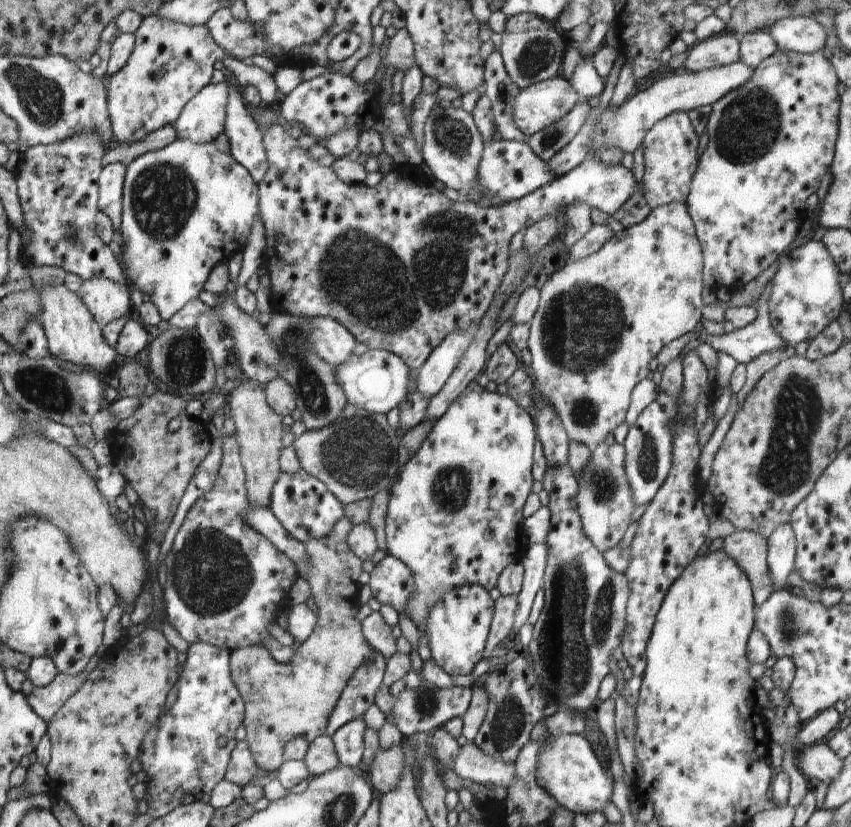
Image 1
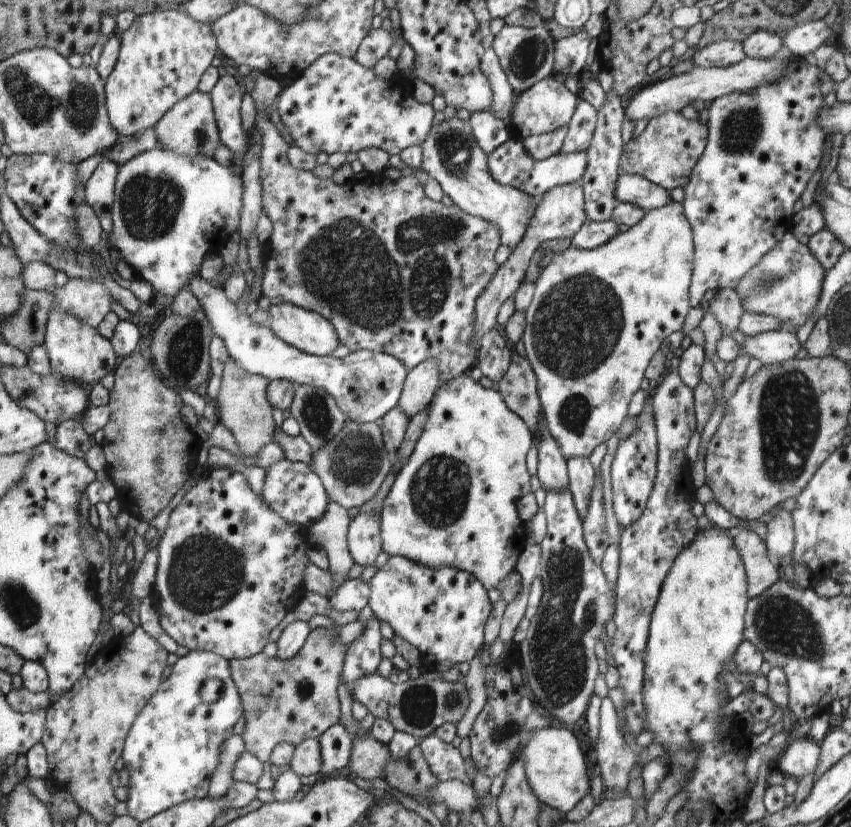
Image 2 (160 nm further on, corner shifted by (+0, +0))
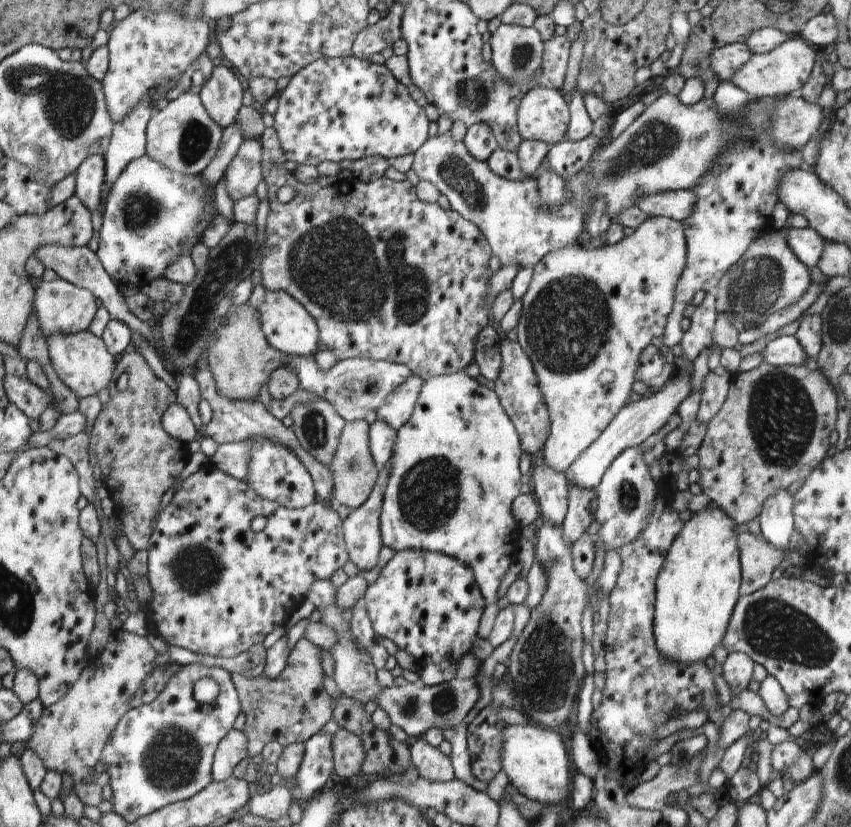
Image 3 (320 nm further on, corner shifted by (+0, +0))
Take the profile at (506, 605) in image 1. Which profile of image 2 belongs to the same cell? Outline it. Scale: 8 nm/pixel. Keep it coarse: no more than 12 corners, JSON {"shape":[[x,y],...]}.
{"shape":[[480,652],[469,663],[466,674],[469,706],[456,725],[464,739],[488,701],[486,664]]}

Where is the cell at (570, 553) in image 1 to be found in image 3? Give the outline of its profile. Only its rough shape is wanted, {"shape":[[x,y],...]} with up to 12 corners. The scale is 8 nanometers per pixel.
{"shape":[[562,524],[534,539],[548,583],[506,675],[518,708],[556,731],[587,673],[589,587]]}

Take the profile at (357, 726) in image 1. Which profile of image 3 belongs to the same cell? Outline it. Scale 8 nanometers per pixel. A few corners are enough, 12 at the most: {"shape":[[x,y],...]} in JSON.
{"shape":[[316,734],[290,789],[304,808],[333,771],[331,735]]}

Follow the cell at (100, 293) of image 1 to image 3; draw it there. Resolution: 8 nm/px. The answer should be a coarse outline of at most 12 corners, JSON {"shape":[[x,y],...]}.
{"shape":[[60,277],[34,287],[33,312],[46,340],[90,330],[91,291]]}

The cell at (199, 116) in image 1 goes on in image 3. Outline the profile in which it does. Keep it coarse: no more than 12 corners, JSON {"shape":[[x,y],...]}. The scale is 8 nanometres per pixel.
{"shape":[[198,95],[156,110],[147,156],[171,172],[199,176],[223,129]]}

